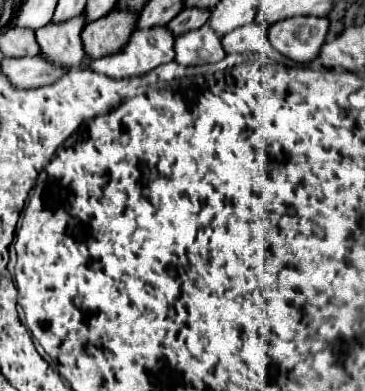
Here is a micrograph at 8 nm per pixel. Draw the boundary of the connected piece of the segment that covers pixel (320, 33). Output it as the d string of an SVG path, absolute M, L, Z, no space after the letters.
M294 16L268 28L270 44L294 62L310 62L318 56L328 32L328 18Z

